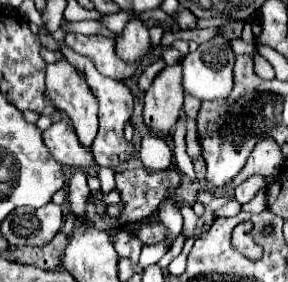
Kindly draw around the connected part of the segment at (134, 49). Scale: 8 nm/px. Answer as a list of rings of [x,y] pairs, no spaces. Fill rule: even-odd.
[[[130,18],[128,24],[124,26],[122,38],[116,40],[116,54],[126,60],[134,62],[138,58],[146,58],[150,50],[150,38],[148,38],[148,28],[140,18]]]

